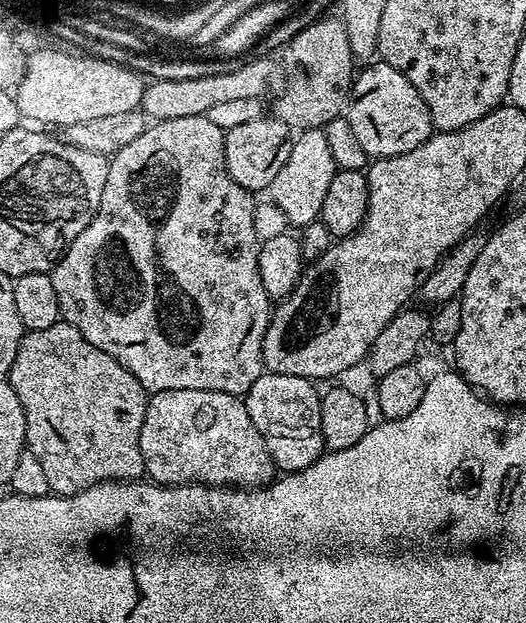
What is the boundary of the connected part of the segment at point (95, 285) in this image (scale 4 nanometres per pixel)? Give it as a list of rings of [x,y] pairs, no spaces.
[[[206,114],[177,116],[177,120],[152,121],[137,136],[125,144],[108,161],[105,188],[101,188],[101,204],[89,220],[87,227],[67,245],[63,257],[50,271],[53,292],[57,292],[57,304],[62,321],[68,322],[89,344],[109,352],[113,360],[120,362],[131,375],[151,394],[166,390],[208,390],[236,396],[246,395],[247,389],[265,372],[263,364],[263,337],[273,313],[272,299],[267,297],[259,275],[259,247],[254,232],[256,199],[252,191],[241,188],[229,176],[225,164],[225,132],[213,124]]]

